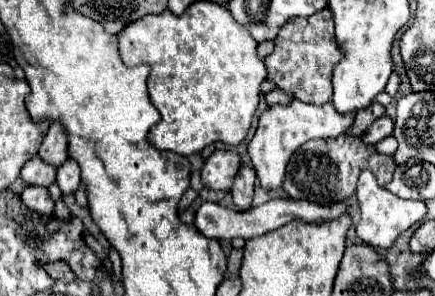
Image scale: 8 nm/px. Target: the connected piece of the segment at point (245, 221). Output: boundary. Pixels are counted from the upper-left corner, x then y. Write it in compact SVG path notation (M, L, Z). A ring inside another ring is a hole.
M270 200L261 205L261 207L250 208L243 212L236 212L230 208L224 208L220 204L214 202L202 202L200 208L194 214L194 226L198 228L198 232L202 232L206 238L214 238L214 240L230 240L230 238L254 238L258 234L266 234L270 230L276 230L278 226L284 226L292 220L304 220L304 222L326 222L326 220L334 220L342 214L348 212L348 206L344 204L334 204L334 206L320 206L314 202L302 202L302 200Z

